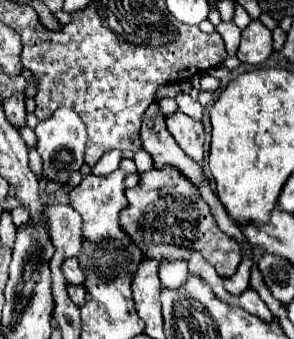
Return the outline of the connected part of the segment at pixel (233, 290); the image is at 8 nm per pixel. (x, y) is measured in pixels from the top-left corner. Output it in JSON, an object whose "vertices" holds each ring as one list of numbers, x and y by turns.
{"vertices":[[254,247,254,259,242,259,242,263,238,265,238,271,224,281,224,287,226,287,226,291,230,295,238,297,238,295,242,295,250,287,250,283,248,283,248,279,250,279,250,267,252,267,254,261,258,261,258,255,262,255,262,249]]}

